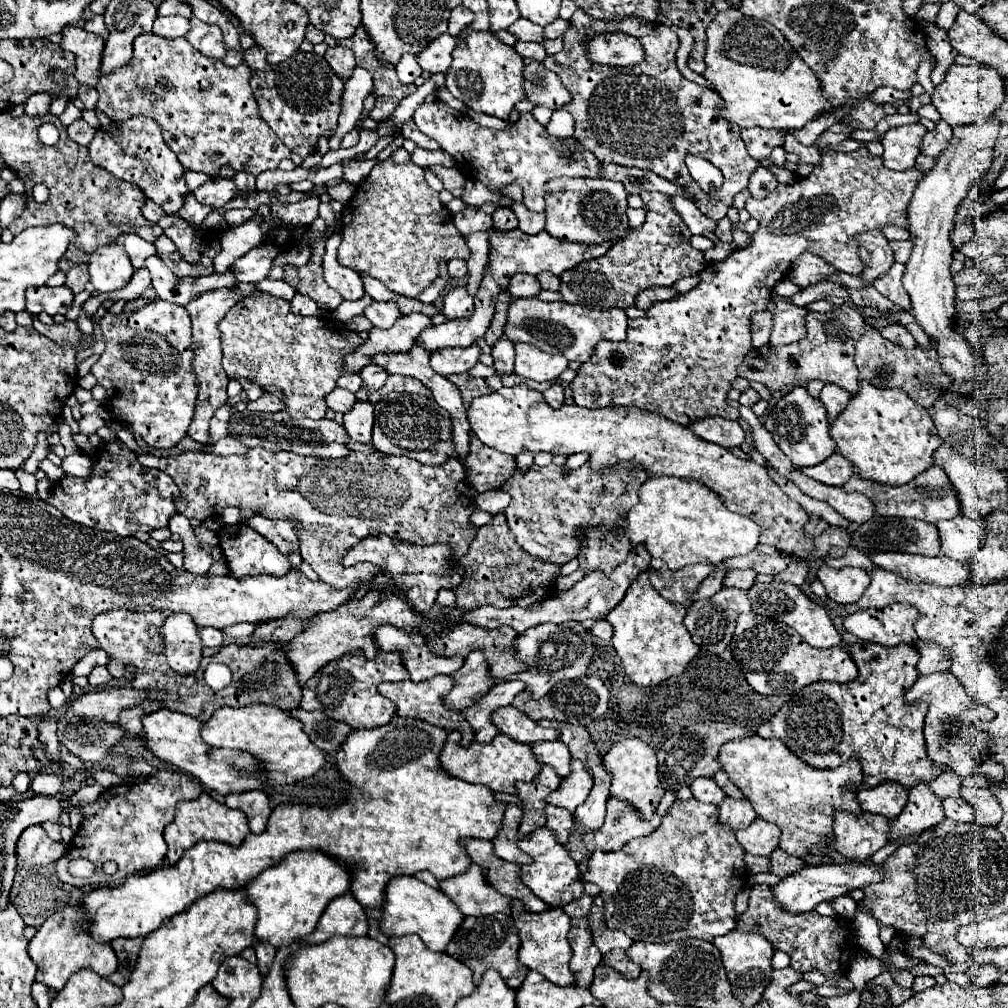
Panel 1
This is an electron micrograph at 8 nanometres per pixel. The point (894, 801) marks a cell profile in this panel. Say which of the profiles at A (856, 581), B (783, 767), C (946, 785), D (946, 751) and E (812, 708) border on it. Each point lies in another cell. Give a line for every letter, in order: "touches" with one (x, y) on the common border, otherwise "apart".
A: apart
B: touches (857, 802)
C: apart
D: apart
E: touches (883, 783)

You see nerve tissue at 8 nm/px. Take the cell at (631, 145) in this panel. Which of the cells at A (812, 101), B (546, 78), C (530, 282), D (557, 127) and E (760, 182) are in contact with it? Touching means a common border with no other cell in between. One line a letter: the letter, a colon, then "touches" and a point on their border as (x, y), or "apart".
A: touches (720, 108)
B: touches (561, 82)
C: apart
D: touches (573, 119)
E: touches (751, 175)

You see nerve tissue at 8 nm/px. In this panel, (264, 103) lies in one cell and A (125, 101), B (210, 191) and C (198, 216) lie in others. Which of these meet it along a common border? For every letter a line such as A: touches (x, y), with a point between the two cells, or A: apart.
A: touches (258, 110)
B: apart
C: apart

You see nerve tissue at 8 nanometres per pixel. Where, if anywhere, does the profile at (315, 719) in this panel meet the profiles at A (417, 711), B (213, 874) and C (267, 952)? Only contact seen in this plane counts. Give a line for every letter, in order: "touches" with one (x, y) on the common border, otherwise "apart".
A: apart
B: touches (346, 738)
C: apart

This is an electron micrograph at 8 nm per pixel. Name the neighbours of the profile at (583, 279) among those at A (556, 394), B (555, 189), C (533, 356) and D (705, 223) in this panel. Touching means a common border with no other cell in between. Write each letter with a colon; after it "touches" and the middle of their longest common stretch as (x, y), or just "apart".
A: apart
B: touches (626, 235)
C: apart
D: touches (680, 216)

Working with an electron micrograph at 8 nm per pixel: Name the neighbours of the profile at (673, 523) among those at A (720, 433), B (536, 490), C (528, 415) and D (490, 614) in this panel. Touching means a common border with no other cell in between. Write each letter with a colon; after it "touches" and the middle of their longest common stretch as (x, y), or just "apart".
A: apart
B: touches (634, 504)
C: touches (707, 488)
D: touches (645, 548)

